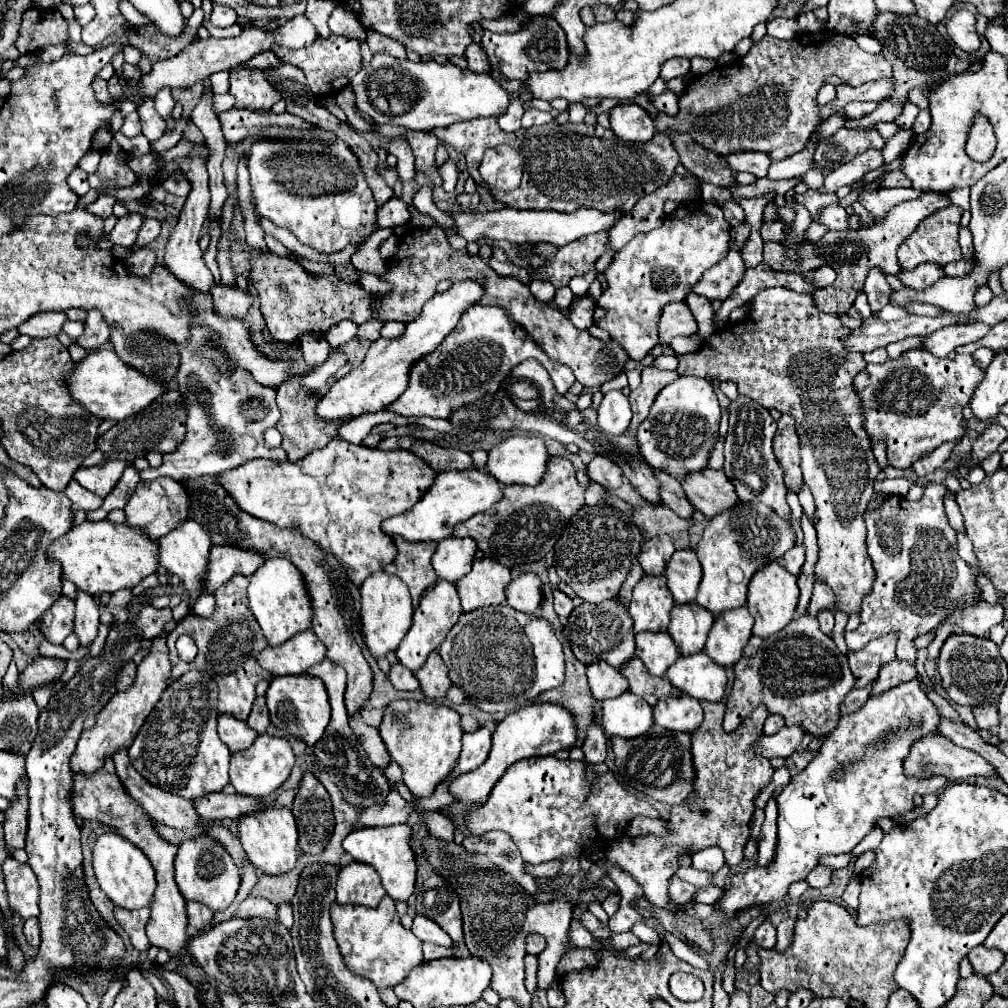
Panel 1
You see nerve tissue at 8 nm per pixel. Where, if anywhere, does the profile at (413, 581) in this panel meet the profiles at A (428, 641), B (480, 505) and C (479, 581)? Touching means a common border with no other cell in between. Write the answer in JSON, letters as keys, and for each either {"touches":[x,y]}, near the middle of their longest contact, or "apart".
{"A":{"touches":[424,592]},"B":{"touches":[414,541]},"C":"apart"}

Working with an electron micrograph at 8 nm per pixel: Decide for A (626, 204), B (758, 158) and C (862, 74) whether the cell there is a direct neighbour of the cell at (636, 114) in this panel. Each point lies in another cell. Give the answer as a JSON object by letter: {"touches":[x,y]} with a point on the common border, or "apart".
{"A":{"touches":[630,141]},"B":"apart","C":{"touches":[654,126]}}

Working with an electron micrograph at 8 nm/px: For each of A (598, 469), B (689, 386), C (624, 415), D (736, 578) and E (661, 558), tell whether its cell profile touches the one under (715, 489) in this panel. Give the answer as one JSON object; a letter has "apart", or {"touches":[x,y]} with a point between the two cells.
{"A":"apart","B":{"touches":[693,472]},"C":"apart","D":{"touches":[724,510]},"E":"apart"}

